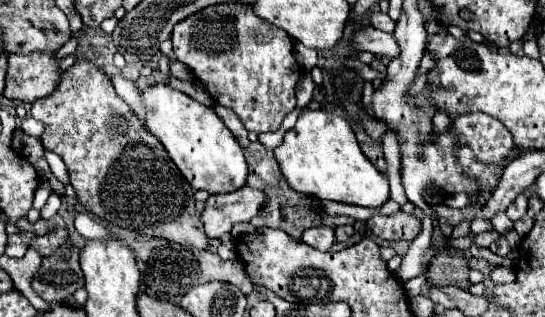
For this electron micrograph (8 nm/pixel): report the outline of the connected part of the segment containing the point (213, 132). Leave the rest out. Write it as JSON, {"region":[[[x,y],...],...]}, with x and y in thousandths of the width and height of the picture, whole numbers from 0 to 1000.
{"region":[[[281,265],[262,278],[259,322],[266,341],[270,410],[292,435],[328,543],[358,599],[402,612],[428,606],[450,580],[453,511],[446,467],[383,334],[365,328],[310,265]]]}

